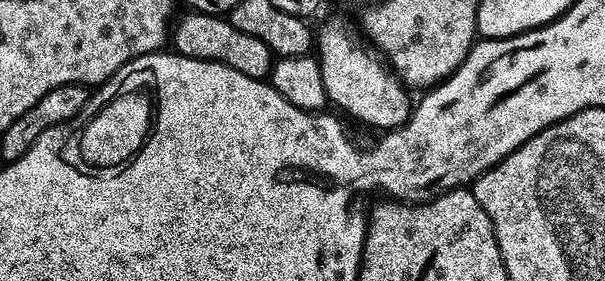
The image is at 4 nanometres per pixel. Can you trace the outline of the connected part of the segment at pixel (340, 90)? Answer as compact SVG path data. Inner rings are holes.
M330 21L316 33L316 53L329 102L366 125L384 129L380 131L401 129L408 124L414 101L389 66L375 52L364 50L347 31L344 22Z

